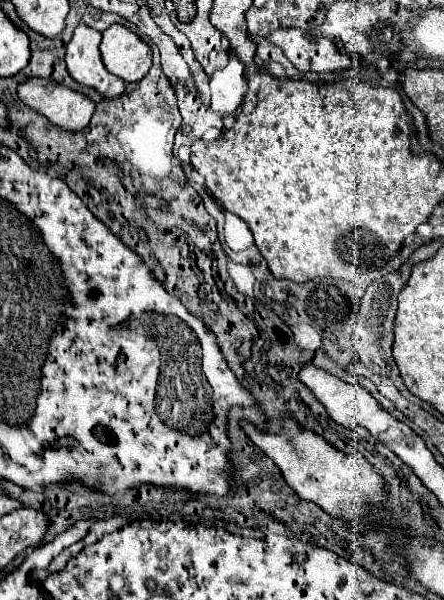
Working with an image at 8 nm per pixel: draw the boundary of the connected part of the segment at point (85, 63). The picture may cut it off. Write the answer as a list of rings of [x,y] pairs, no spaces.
[[[83,22],[75,28],[71,42],[67,44],[65,64],[69,76],[85,86],[95,88],[103,98],[113,100],[119,98],[125,90],[125,82],[111,72],[101,62],[99,54],[101,32],[85,26]]]

